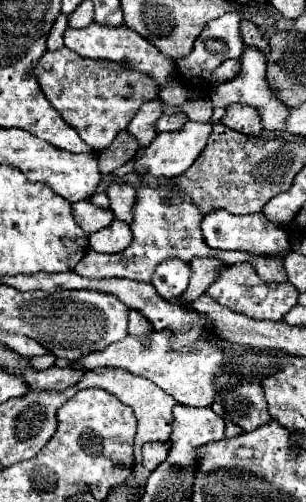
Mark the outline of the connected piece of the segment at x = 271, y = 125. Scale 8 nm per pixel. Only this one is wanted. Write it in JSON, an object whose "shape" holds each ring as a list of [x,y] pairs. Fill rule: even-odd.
{"shape":[[[254,47],[244,49],[244,53],[242,53],[242,71],[238,73],[238,77],[214,87],[214,91],[210,95],[210,101],[212,101],[214,107],[228,107],[232,103],[242,103],[242,105],[254,107],[256,111],[260,111],[258,115],[260,115],[262,127],[266,131],[270,131],[270,133],[284,131],[284,123],[286,123],[286,117],[288,117],[288,105],[282,103],[278,91],[274,91],[266,83],[266,57]]]}

